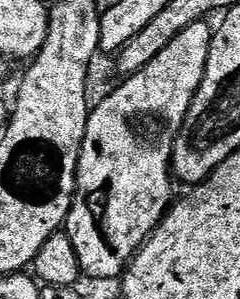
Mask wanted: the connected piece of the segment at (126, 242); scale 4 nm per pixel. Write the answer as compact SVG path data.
M201 19L188 26L172 42L168 42L168 46L164 46L152 62L127 75L115 92L108 93L98 105L95 103L89 109L87 132L79 154L77 188L64 225L64 231L72 238L72 246L76 246L76 258L80 258L80 266L87 277L117 281L170 210L170 159L176 138L184 126L184 118L204 78L212 35L211 25L206 23L205 19Z

